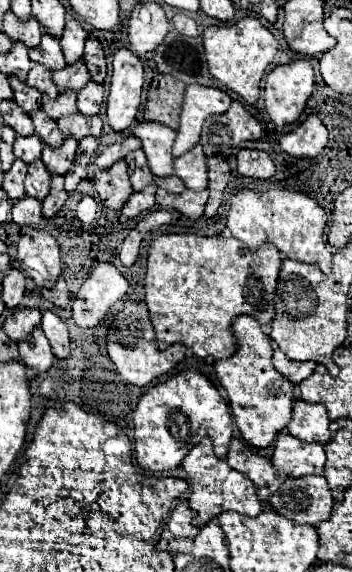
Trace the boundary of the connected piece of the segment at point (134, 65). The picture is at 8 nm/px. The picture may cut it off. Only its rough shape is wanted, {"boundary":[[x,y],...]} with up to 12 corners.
{"boundary":[[128,48],[114,54],[106,102],[112,130],[132,126],[142,100],[144,66]]}

